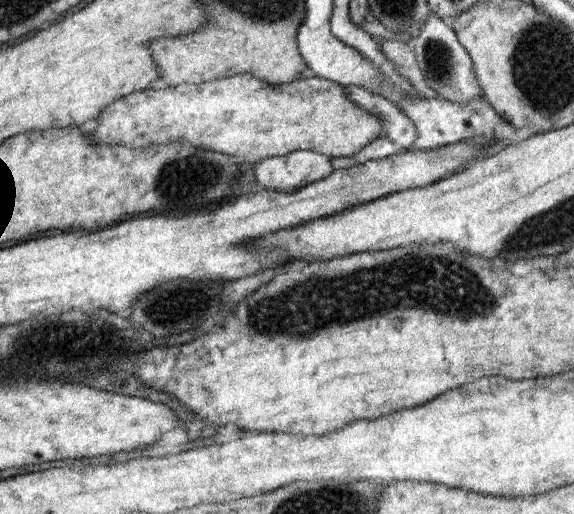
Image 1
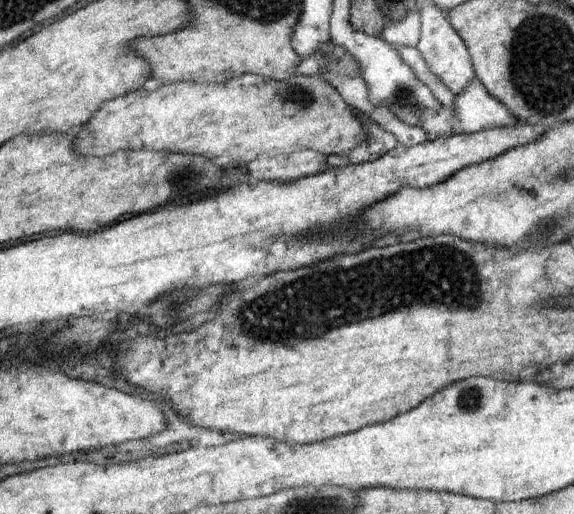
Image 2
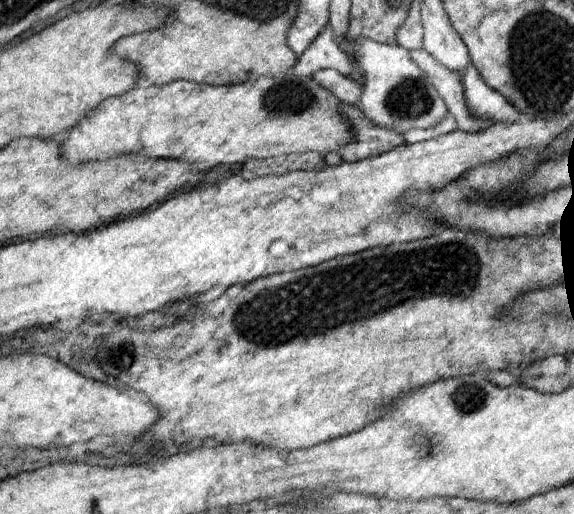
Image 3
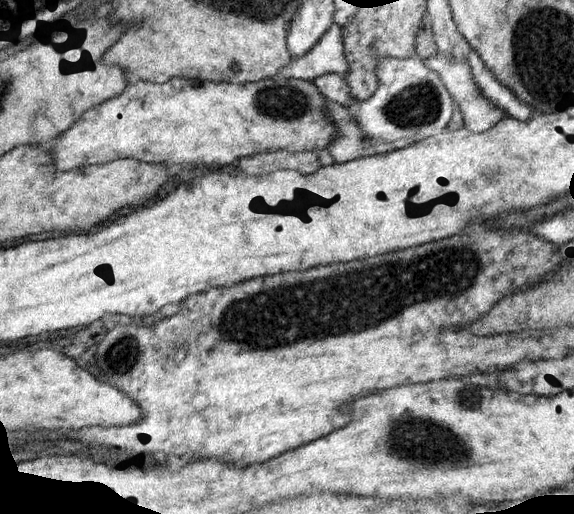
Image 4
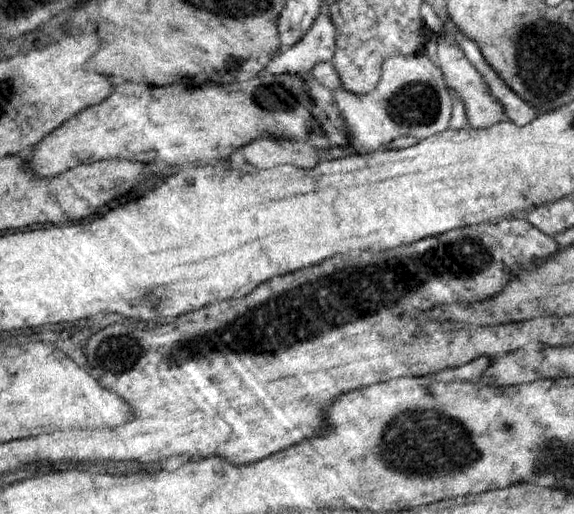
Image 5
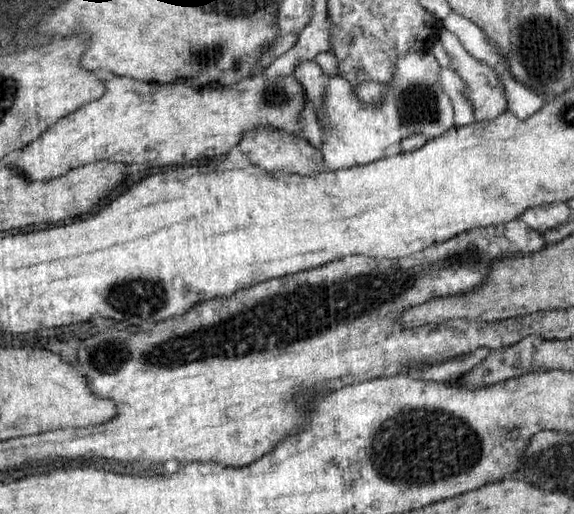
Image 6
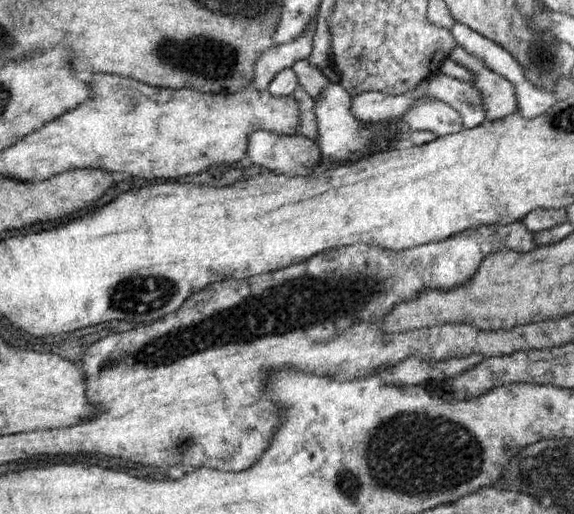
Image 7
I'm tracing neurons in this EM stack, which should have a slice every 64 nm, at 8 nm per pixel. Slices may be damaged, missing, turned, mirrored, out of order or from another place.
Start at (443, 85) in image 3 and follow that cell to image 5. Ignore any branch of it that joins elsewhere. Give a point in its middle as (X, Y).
(483, 113)

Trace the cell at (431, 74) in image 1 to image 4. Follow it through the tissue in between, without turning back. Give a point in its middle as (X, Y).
(448, 40)

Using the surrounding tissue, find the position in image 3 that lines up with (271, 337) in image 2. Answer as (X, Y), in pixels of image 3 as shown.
(271, 337)

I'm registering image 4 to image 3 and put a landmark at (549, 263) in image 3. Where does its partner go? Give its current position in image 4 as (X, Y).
(542, 271)

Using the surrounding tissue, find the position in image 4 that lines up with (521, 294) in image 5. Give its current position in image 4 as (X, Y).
(507, 303)

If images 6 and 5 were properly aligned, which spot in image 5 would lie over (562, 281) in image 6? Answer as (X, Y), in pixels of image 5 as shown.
(568, 284)

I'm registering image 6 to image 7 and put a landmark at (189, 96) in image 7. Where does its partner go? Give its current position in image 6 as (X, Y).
(183, 91)

